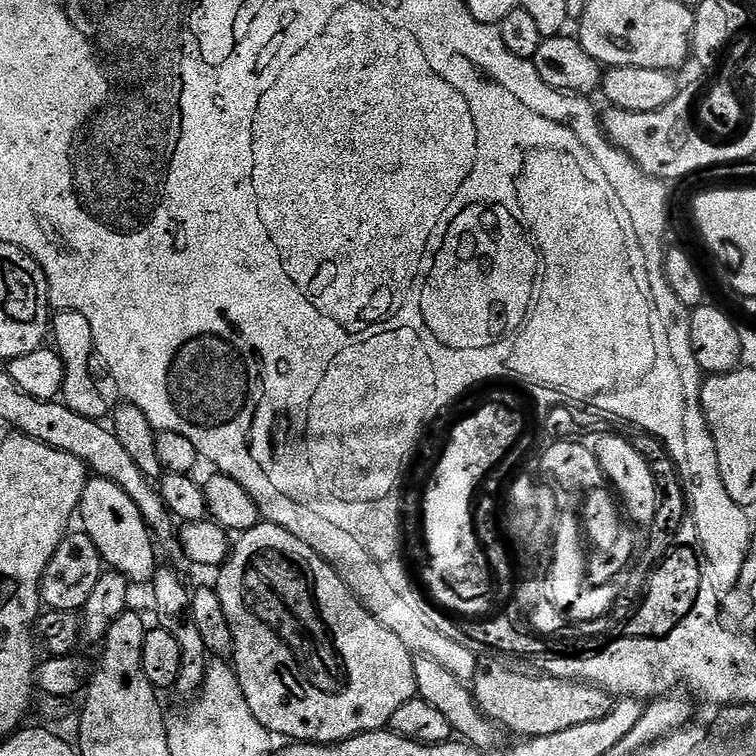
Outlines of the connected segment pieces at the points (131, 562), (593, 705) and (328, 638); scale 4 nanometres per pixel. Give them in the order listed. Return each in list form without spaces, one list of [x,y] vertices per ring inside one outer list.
[[[93,475],[82,490],[78,520],[84,523],[81,524],[83,532],[98,546],[98,554],[111,571],[120,572],[133,585],[147,585],[151,581],[158,567],[157,545],[138,506],[134,506],[134,498],[130,498],[122,486]]]
[[[488,664],[485,668],[484,665],[477,667],[475,677],[470,684],[478,707],[483,708],[497,725],[505,729],[513,728],[518,734],[517,737],[531,738],[558,734],[561,730],[570,730],[570,726],[583,726],[586,722],[594,722],[594,718],[602,718],[614,706],[612,693],[596,684],[579,680],[560,680],[558,677],[545,674],[532,675],[534,676],[523,676],[522,673],[511,672],[500,664]]]
[[[261,522],[255,524],[250,530],[239,533],[237,540],[240,541],[238,541],[237,544],[235,541],[235,543],[231,545],[228,559],[225,560],[218,569],[218,575],[220,575],[220,577],[214,581],[214,587],[218,598],[222,598],[222,610],[226,610],[226,622],[230,622],[230,630],[234,634],[234,650],[232,651],[230,660],[235,667],[236,677],[242,686],[242,694],[246,694],[246,702],[250,705],[250,711],[254,713],[254,718],[258,718],[258,722],[262,722],[262,726],[266,726],[266,730],[272,733],[273,737],[280,738],[280,736],[285,736],[285,741],[303,742],[306,744],[340,744],[343,740],[349,740],[350,738],[361,736],[367,732],[379,732],[387,729],[389,725],[391,725],[394,713],[396,713],[405,702],[417,699],[416,679],[414,678],[416,660],[414,659],[413,652],[402,642],[402,638],[396,637],[391,630],[386,630],[386,626],[382,626],[382,622],[378,622],[378,618],[374,618],[374,614],[370,614],[370,610],[366,610],[366,606],[362,606],[362,602],[348,589],[346,582],[342,582],[342,578],[332,569],[332,565],[327,564],[313,548],[306,546],[306,542],[302,542],[298,538],[294,538],[294,534],[282,530],[282,526]]]

